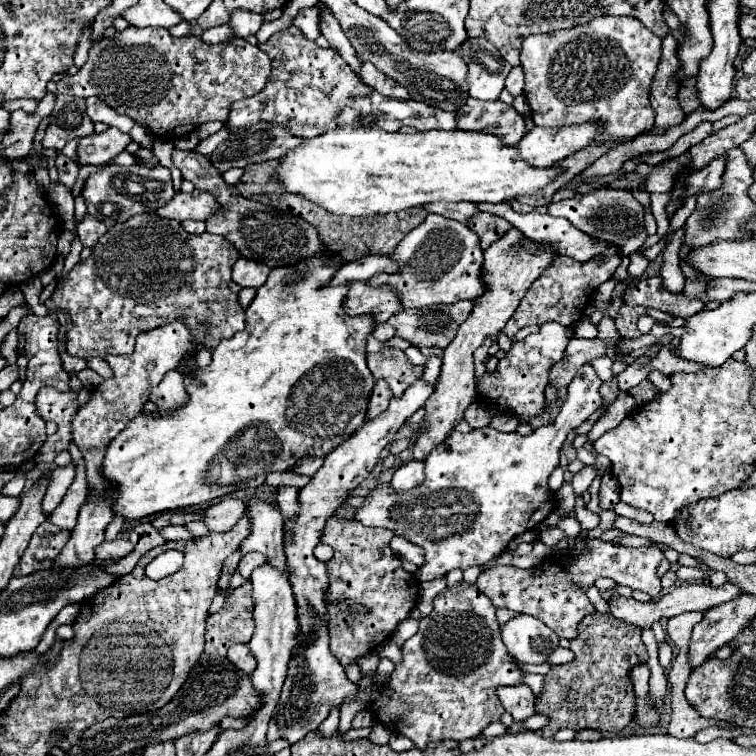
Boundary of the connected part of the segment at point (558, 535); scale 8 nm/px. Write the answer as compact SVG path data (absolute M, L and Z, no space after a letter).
M558 527L538 531L538 539L540 539L543 543L546 543L548 547L554 547L554 545L556 545L562 537L564 537L564 531L562 531L562 529L558 529Z

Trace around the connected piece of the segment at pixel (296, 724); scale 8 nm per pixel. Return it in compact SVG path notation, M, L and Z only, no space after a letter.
M318 623L316 625L316 641L308 647L296 645L292 661L288 665L288 675L274 711L274 717L268 725L268 739L286 739L288 743L300 741L308 731L318 729L318 725L328 717L334 705L342 705L346 695L354 695L358 687L348 681L344 667L334 659L328 649L328 629Z

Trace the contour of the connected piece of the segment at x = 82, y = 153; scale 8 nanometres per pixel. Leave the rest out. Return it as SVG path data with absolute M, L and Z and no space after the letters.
M110 127L104 133L92 133L78 141L78 165L104 165L126 149L130 135Z

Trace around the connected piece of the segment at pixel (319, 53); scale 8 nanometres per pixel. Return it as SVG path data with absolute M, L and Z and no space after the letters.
M294 25L274 33L260 45L260 49L264 49L270 57L270 81L262 93L230 105L230 117L226 121L228 127L250 127L260 121L280 123L290 131L290 135L304 139L312 139L328 129L346 125L366 129L380 127L384 131L398 131L402 125L410 125L418 131L456 129L456 113L434 109L412 99L398 101L382 97L378 91L364 85L334 49L320 49L314 41L306 41L302 31Z

